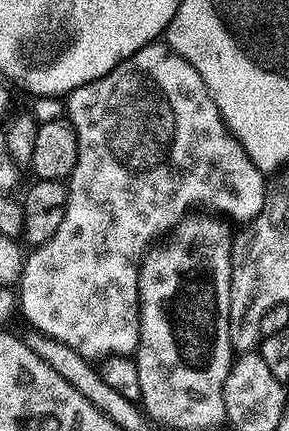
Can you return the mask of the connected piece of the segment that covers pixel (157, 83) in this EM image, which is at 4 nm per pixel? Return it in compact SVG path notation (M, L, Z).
M163 41L145 45L140 51L133 53L125 61L121 61L105 77L94 79L91 83L81 85L76 91L70 92L65 99L65 115L77 135L77 161L67 183L65 217L61 217L61 225L57 225L57 233L53 233L49 241L38 244L32 250L35 252L32 255L30 252L24 258L23 271L19 274L17 284L17 307L21 315L32 323L31 327L36 332L72 347L85 360L127 357L139 346L139 265L143 262L143 255L147 252L147 248L152 246L153 240L170 232L171 228L176 227L184 219L189 209L198 208L195 207L198 203L203 206L200 208L220 213L231 221L234 219L254 220L263 208L263 200L269 194L268 188L266 186L263 188L265 175L257 169L257 165L253 165L249 153L245 153L243 146L227 128L213 97L207 92L201 73L197 73L197 69L193 69L189 61L182 59Z

